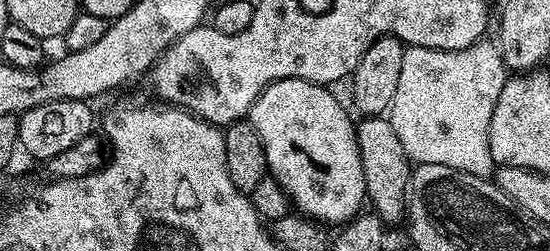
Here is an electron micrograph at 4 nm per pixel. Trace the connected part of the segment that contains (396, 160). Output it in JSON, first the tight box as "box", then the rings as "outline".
{"box":[355,115,413,226],"outline":[[[386,115],[363,116],[355,125],[357,150],[361,154],[361,170],[365,174],[365,190],[370,207],[378,212],[384,225],[392,226],[404,219],[407,210],[407,187],[411,181],[413,162],[405,154],[405,146],[397,139]]]}

